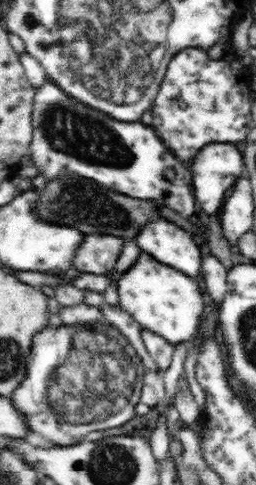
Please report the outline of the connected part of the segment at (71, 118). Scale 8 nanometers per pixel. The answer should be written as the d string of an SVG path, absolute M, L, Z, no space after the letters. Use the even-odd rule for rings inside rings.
M50 79L35 88L35 98L32 110L33 134L29 147L29 156L39 173L46 177L46 181L54 181L62 175L77 175L93 179L96 183L104 185L118 193L129 195L136 199L154 200L158 204L167 206L177 211L184 217L190 217L196 213L197 199L193 194L192 176L190 168L182 166L182 162L170 153L163 145L158 134L154 134L152 125L148 126L141 121L134 123L121 122L112 119L112 116L98 112L96 108L88 107L86 104L75 100L60 88L54 85ZM171 168L175 171L176 179L173 182L162 176L165 169Z

